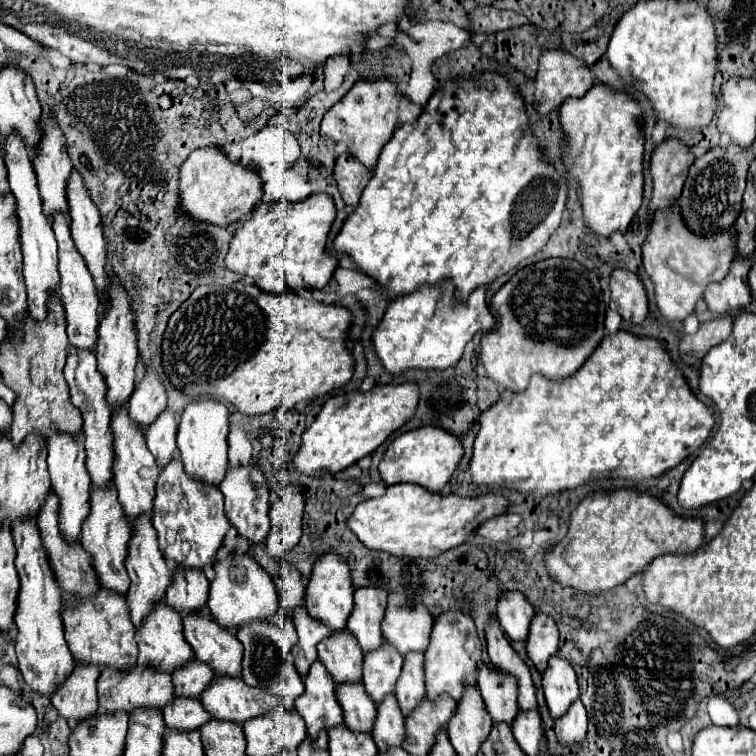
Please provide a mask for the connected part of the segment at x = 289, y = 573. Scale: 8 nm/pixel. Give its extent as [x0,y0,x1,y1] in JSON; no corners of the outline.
[277,562,305,616]

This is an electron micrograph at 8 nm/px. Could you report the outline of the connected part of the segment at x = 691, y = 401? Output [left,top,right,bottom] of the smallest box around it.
[469,332,715,496]

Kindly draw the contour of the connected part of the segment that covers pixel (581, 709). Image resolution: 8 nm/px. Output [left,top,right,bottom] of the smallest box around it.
[555,698,587,746]

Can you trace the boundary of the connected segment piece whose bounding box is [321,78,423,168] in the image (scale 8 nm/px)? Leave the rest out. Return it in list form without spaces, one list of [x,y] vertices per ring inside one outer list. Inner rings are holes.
[[[359,78],[353,84],[353,88],[325,112],[321,122],[321,134],[335,142],[347,144],[347,150],[353,156],[357,156],[365,166],[373,168],[377,164],[381,148],[393,136],[397,124],[413,122],[413,118],[417,118],[421,110],[423,106],[411,102],[409,98],[397,92],[395,78],[379,78],[379,80]]]

